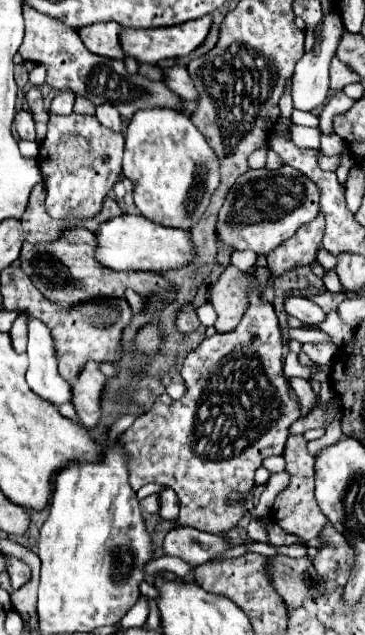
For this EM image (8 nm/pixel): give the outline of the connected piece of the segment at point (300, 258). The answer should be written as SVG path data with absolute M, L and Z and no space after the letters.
M319 212L317 218L303 224L297 234L293 234L289 240L285 240L273 254L267 254L267 266L273 276L283 274L289 268L309 266L317 254L317 248L321 246L325 230L325 214Z

